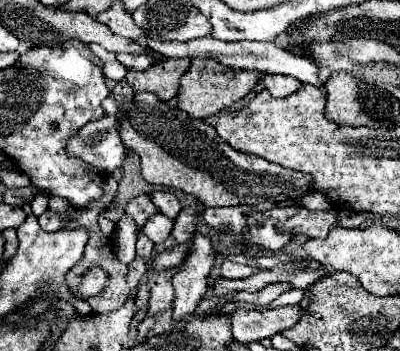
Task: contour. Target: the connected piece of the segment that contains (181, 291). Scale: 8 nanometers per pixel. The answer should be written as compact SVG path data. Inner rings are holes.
M196 231L194 235L194 249L190 251L188 259L178 267L178 273L172 277L176 299L174 299L174 313L172 321L184 321L186 317L194 315L200 299L206 295L208 289L208 275L214 265L214 249L210 239Z

